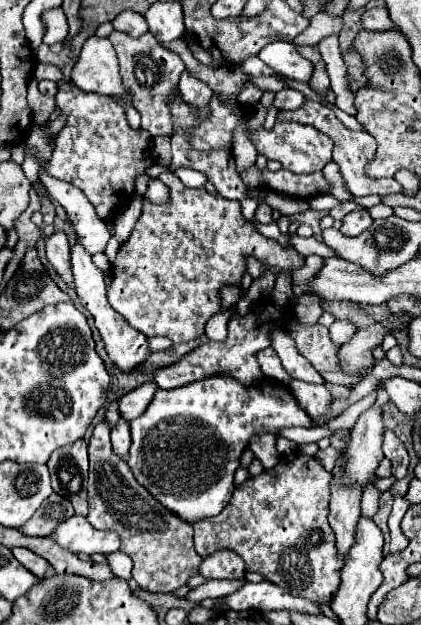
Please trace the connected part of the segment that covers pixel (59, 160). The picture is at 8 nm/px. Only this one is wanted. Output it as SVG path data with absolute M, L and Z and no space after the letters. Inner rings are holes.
M63 84L55 100L61 114L67 116L67 124L57 136L57 148L53 150L47 170L55 178L77 186L95 206L97 216L107 220L127 198L135 178L145 174L145 168L155 162L149 154L151 136L135 132L125 118L125 110L109 96L83 92L75 84Z

